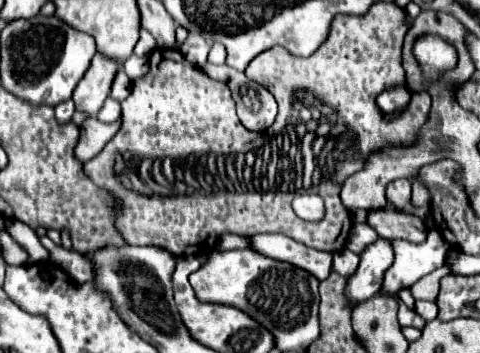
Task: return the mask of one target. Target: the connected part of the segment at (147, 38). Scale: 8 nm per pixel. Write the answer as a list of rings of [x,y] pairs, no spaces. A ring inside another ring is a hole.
[[[140,28],[140,38],[138,38],[136,46],[134,46],[134,54],[136,56],[150,56],[154,52],[154,48],[156,48],[156,42],[154,42],[152,34]]]

